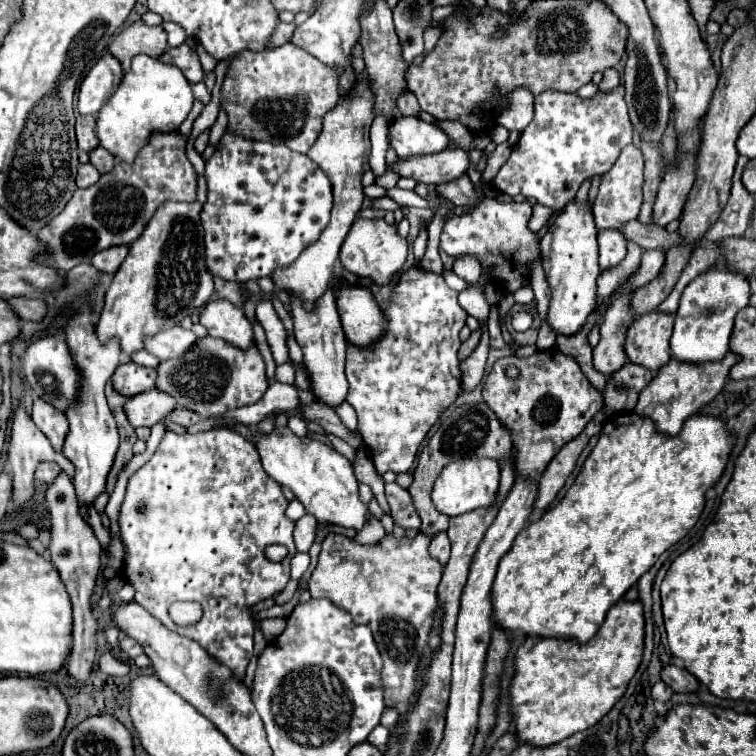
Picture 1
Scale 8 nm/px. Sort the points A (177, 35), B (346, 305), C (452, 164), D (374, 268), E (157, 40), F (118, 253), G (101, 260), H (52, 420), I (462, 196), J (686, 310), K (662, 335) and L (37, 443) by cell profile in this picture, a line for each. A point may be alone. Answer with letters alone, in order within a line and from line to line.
A
B
C
D
E
F G
H
I
J
K
L

